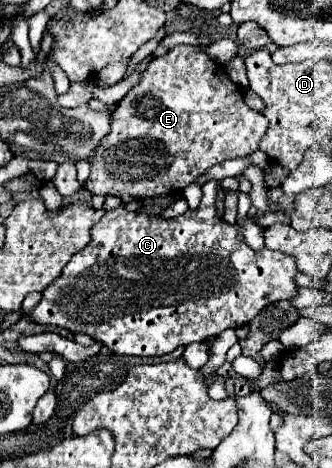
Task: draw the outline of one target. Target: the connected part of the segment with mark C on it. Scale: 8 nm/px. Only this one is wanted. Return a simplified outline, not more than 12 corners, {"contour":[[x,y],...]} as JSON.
{"contour":[[105,210],[35,324],[163,356],[297,294],[217,216]]}

